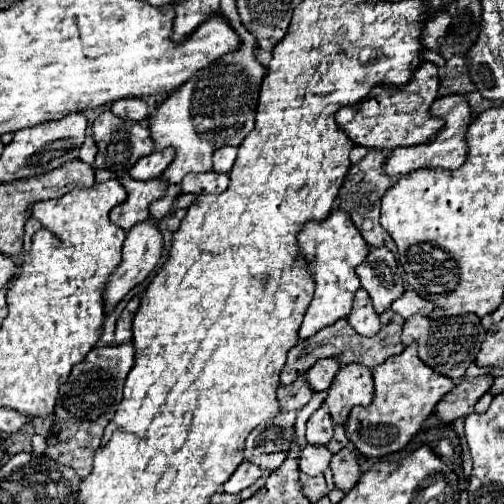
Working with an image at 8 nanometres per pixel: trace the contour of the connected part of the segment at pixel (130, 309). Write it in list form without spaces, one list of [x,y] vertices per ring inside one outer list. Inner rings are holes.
[[[134,297],[126,309],[122,311],[118,323],[116,323],[116,343],[130,343],[132,341],[132,319],[136,309],[140,307],[140,297]]]

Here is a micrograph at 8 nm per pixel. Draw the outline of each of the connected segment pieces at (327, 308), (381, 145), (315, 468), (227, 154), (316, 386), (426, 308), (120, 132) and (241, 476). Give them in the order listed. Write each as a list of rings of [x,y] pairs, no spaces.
[[[342,209],[332,211],[324,221],[308,221],[298,233],[298,241],[300,253],[308,261],[308,269],[316,279],[314,299],[310,301],[300,327],[300,339],[308,339],[350,313],[354,293],[360,289],[360,281],[354,269],[366,259],[366,241],[350,221],[350,215]]]
[[[424,61],[414,73],[414,79],[404,87],[382,87],[370,91],[370,95],[356,103],[354,107],[344,107],[336,113],[338,127],[352,139],[354,145],[362,145],[368,149],[396,149],[408,145],[426,143],[438,129],[442,129],[442,117],[430,115],[430,105],[438,97],[438,67],[430,61]]]
[[[306,445],[300,451],[300,471],[306,475],[320,475],[326,471],[330,457],[332,457],[332,453],[328,451],[328,447]]]
[[[222,147],[214,153],[214,171],[218,173],[230,173],[234,161],[236,161],[236,147]]]
[[[332,357],[316,361],[314,367],[306,373],[306,377],[310,381],[310,387],[314,391],[326,391],[332,385],[338,369],[340,369],[340,363],[336,359],[332,359]]]
[[[406,291],[398,301],[392,303],[392,311],[396,311],[398,315],[402,315],[404,319],[412,317],[414,313],[422,313],[422,315],[430,315],[434,311],[434,303],[418,297],[418,293],[414,291]]]
[[[106,111],[98,115],[98,119],[92,123],[92,137],[98,147],[96,155],[96,169],[106,169],[114,173],[116,177],[126,177],[128,171],[140,161],[142,157],[150,155],[154,151],[154,143],[150,139],[150,127],[146,121],[124,121],[116,117],[112,111]]]
[[[242,463],[236,473],[230,477],[230,481],[224,483],[224,493],[240,493],[242,489],[248,489],[250,485],[254,485],[258,479],[262,477],[262,469],[254,463]]]

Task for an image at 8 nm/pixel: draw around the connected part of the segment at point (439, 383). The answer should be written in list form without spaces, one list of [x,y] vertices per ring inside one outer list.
[[[416,343],[408,345],[400,355],[388,357],[374,371],[374,401],[370,407],[356,407],[346,423],[346,435],[356,449],[366,457],[384,457],[396,453],[408,445],[408,441],[420,431],[426,417],[434,411],[436,403],[454,389],[454,381],[434,373],[416,355]]]

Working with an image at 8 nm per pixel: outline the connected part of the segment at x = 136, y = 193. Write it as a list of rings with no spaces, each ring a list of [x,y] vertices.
[[[130,177],[120,181],[128,191],[128,199],[110,211],[110,221],[124,231],[130,231],[136,223],[148,219],[148,205],[166,195],[166,183],[162,179],[136,181]]]

